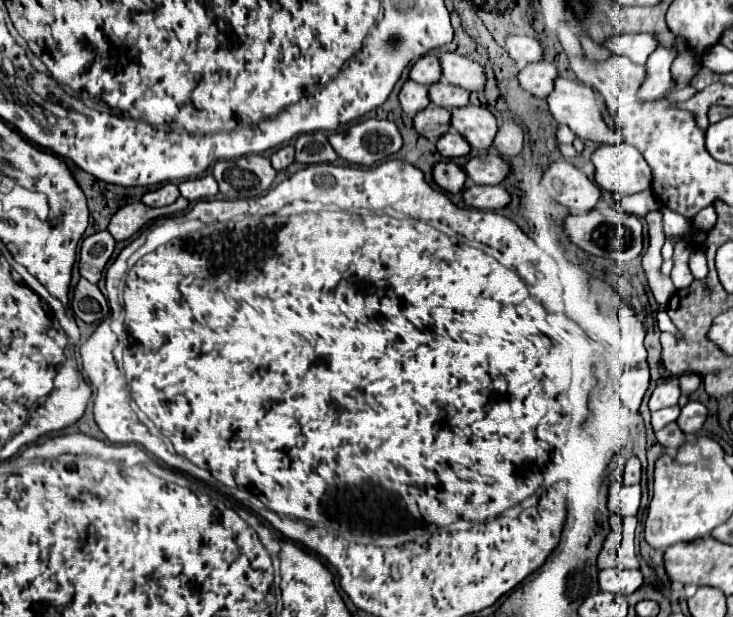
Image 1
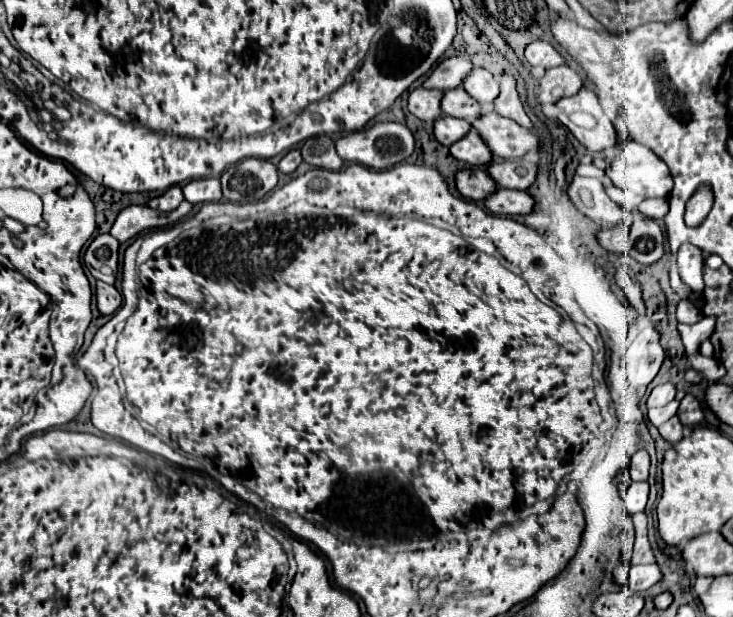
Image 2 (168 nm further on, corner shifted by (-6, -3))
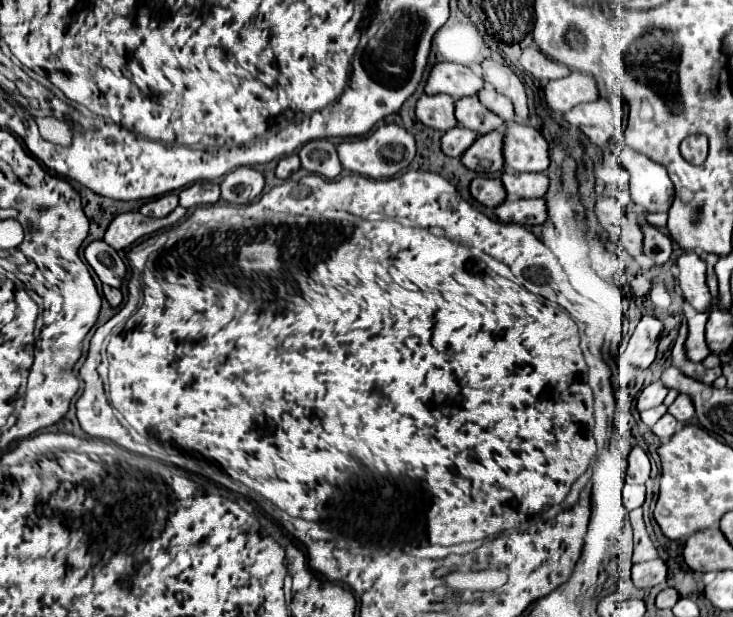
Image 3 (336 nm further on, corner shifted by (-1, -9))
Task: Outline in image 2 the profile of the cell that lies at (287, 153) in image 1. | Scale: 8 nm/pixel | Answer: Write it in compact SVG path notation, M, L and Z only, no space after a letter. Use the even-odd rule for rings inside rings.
M291 149L291 151L279 161L277 169L279 169L281 173L293 173L293 171L299 167L299 163L301 163L301 153L299 153L299 149Z

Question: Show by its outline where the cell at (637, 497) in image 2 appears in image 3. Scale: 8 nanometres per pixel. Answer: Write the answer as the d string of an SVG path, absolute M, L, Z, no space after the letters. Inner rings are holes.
M624 485L622 501L624 501L626 509L632 511L632 509L636 509L636 507L642 507L644 495L646 495L646 487L644 487L644 485Z

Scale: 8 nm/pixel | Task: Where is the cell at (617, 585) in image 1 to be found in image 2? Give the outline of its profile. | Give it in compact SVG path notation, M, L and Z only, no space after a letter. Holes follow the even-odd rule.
M657 563L651 565L633 565L629 573L629 589L631 591L645 591L657 581L661 581L661 569Z

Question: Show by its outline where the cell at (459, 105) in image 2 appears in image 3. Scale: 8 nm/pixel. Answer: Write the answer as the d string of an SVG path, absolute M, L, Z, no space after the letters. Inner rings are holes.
M476 97L456 99L454 117L456 117L458 125L468 127L468 129L476 131L478 135L490 133L490 131L500 129L504 125L504 121L500 117L492 115L484 105L480 105L480 101Z

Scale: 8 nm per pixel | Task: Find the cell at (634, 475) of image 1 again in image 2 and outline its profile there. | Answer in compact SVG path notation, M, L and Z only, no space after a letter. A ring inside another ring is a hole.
M645 449L631 457L631 477L633 481L647 481L649 477L649 453Z

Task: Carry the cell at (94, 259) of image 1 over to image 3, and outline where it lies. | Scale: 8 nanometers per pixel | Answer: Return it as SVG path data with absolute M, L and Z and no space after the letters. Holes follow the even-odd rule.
M92 241L84 249L84 257L104 285L110 287L122 285L122 279L126 275L126 265L110 245L106 245L104 241Z

